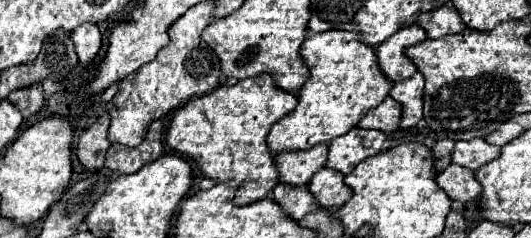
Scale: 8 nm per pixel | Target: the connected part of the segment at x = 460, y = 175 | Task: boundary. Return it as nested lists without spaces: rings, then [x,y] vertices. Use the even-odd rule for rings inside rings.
[[[447,165],[441,173],[437,173],[437,185],[455,203],[475,201],[481,193],[477,179],[473,179],[473,171],[465,171],[465,167],[457,165]]]

